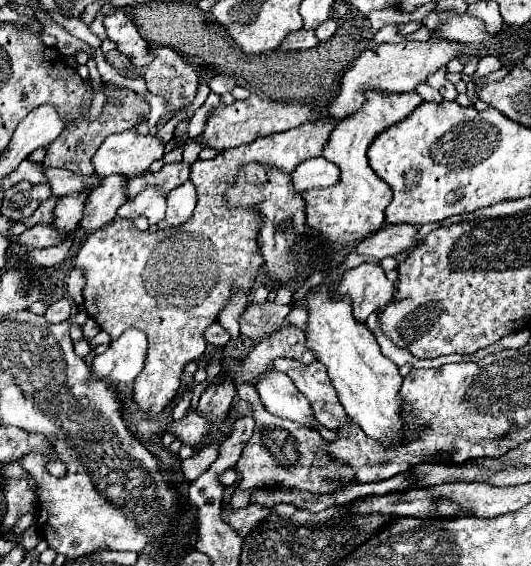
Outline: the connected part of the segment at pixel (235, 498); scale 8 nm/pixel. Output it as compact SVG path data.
M237 489L235 493L232 495L230 505L233 509L241 509L250 504L250 495L251 495L251 490L240 490Z

